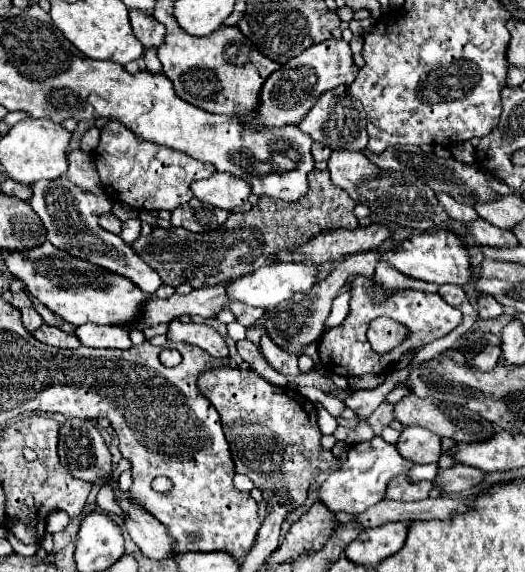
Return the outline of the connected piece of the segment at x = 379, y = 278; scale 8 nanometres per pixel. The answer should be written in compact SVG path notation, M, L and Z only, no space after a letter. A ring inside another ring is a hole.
M388 263L376 265L374 273L374 285L368 289L368 295L372 303L384 303L390 295L398 291L424 291L424 293L436 293L438 287L434 283L420 283L414 279L408 279L406 275L400 275L398 271L392 271Z

